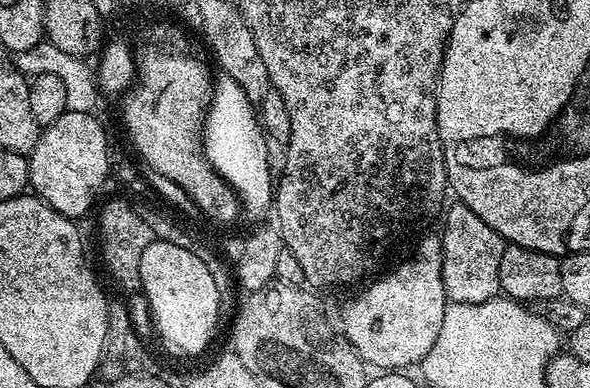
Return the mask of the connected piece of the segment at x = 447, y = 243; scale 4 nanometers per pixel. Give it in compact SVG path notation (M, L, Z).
M461 202L451 203L445 209L446 221L442 224L442 278L446 298L452 304L488 302L502 292L500 286L500 258L507 241L502 239L476 210Z

